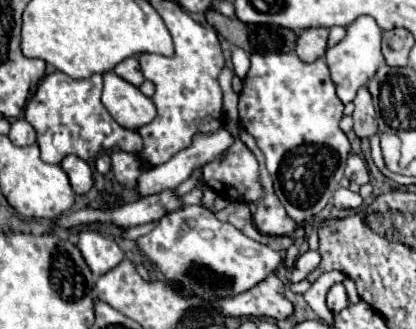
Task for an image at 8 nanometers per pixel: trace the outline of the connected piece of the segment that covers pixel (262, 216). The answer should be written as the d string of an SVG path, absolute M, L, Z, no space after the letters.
M265 163L260 164L260 183L265 189L266 195L259 200L256 205L256 213L254 213L254 225L266 233L266 235L282 235L286 233L286 227L294 227L296 223L292 219L288 219L284 207L280 205L274 191L274 183L272 177L266 170Z

